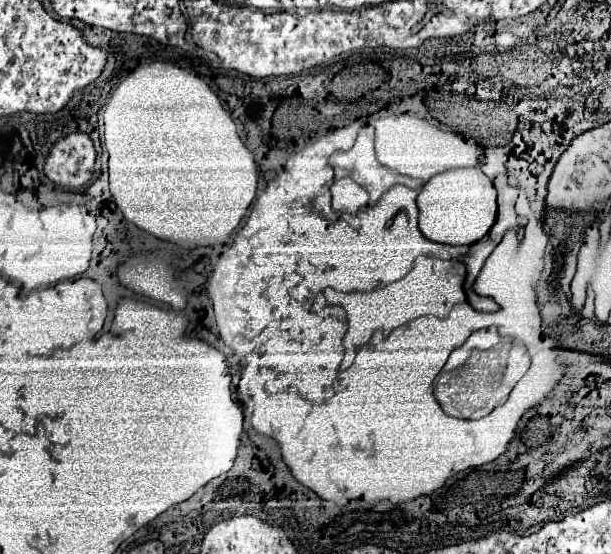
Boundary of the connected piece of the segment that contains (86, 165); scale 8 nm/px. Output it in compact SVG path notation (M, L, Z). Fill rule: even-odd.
M74 132L60 138L46 158L44 174L58 186L83 188L94 174L96 150L88 134Z

